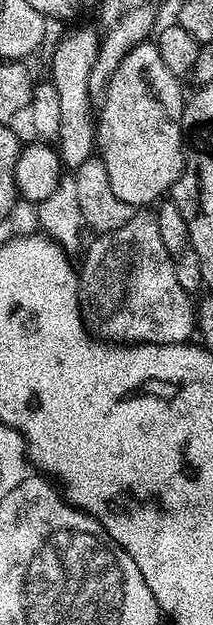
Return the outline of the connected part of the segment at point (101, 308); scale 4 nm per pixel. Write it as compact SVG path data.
M150 211L135 212L124 227L95 236L93 240L91 245L89 242L85 246L86 258L82 265L80 261L78 274L78 306L82 308L87 330L101 340L127 345L180 345L189 342L190 332L193 334L196 329L196 305L191 294L185 293L180 283L176 283L174 264L164 247L164 239L160 239L157 216Z

